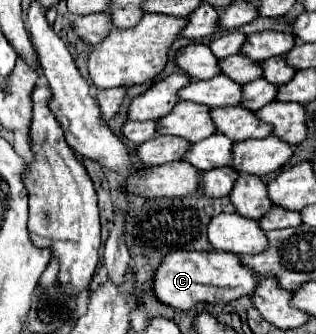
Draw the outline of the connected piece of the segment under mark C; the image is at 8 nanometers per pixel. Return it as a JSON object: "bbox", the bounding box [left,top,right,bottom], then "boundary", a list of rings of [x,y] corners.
{"bbox":[153,251,257,311],"boundary":[[[171,251],[167,253],[153,277],[153,295],[167,307],[177,311],[191,311],[199,303],[229,303],[243,295],[249,295],[255,287],[257,277],[247,273],[243,265],[239,265],[239,257],[233,253],[219,251]]]}

